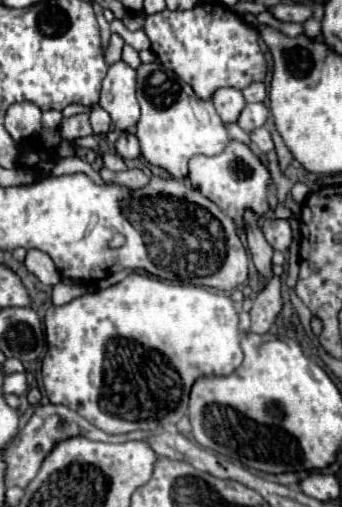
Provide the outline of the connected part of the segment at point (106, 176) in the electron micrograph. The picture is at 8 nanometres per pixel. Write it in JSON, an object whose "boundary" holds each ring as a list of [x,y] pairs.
{"boundary":[[[128,169],[122,173],[112,173],[112,171],[100,171],[104,181],[116,181],[116,185],[124,185],[126,189],[140,189],[144,187],[150,179],[140,171],[140,169]]]}

